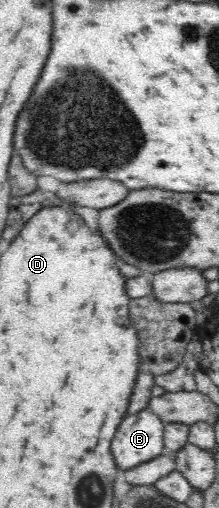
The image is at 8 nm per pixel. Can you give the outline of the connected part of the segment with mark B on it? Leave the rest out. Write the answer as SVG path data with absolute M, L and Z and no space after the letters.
M147 407L141 411L135 413L128 413L119 425L113 439L113 453L115 453L115 459L117 459L117 465L119 468L128 470L133 467L137 467L143 463L159 457L166 453L165 444L163 443L163 437L165 437L165 424L163 420L155 414L151 408Z

